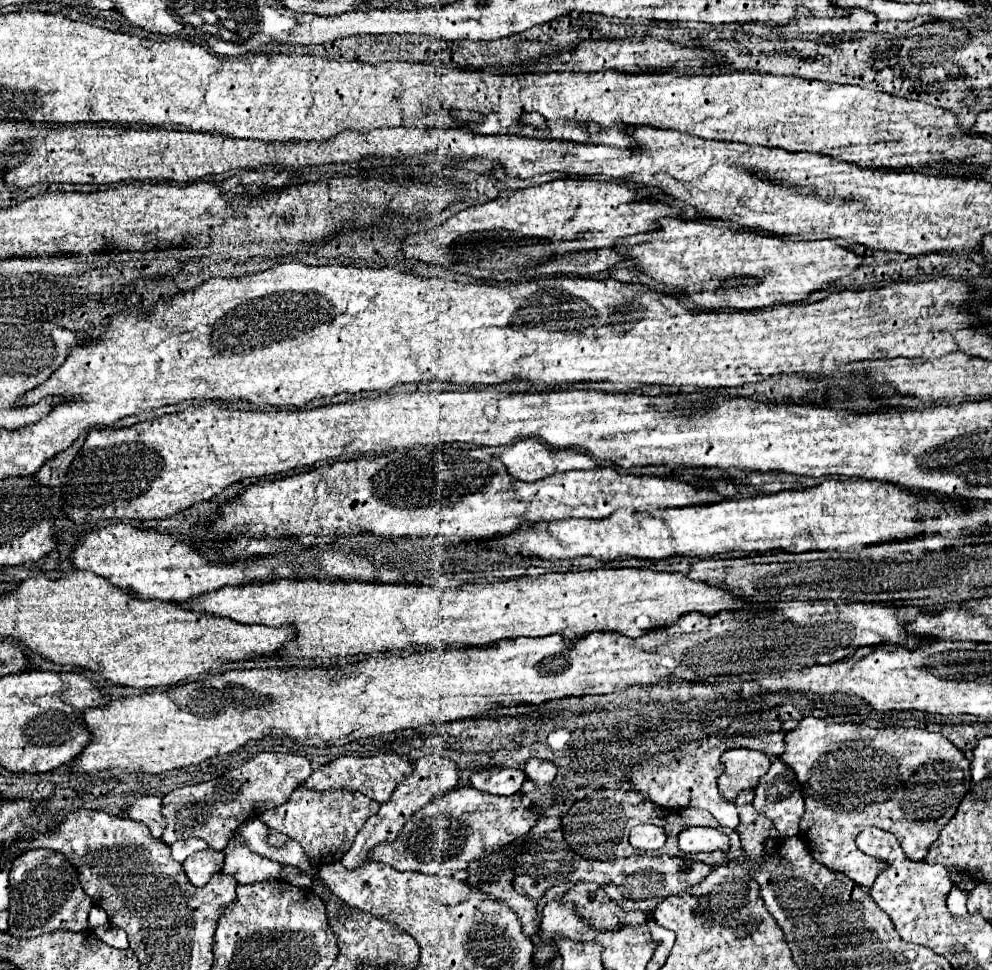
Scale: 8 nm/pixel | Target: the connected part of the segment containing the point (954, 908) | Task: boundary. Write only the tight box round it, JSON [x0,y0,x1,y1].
[948,886,968,916]

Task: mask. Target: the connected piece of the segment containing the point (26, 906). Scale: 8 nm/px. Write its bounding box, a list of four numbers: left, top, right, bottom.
[8,850,92,938]

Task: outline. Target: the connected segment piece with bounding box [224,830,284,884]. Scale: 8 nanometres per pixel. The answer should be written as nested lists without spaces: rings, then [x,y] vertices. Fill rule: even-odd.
[[[238,830],[230,838],[228,846],[224,848],[226,860],[224,860],[224,874],[230,874],[238,880],[238,884],[254,884],[268,878],[280,878],[282,864],[268,860],[242,842],[242,836]]]

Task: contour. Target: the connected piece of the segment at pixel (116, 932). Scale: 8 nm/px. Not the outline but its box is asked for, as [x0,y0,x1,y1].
[94,924,128,950]

